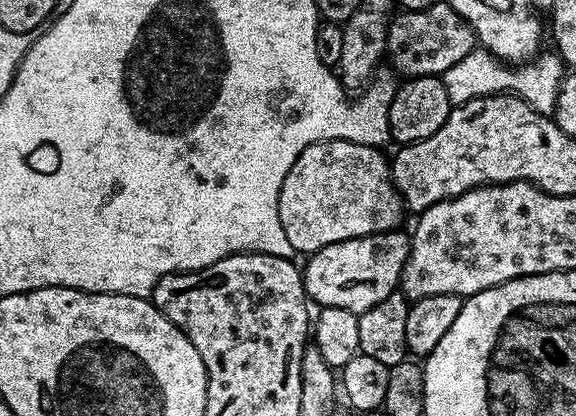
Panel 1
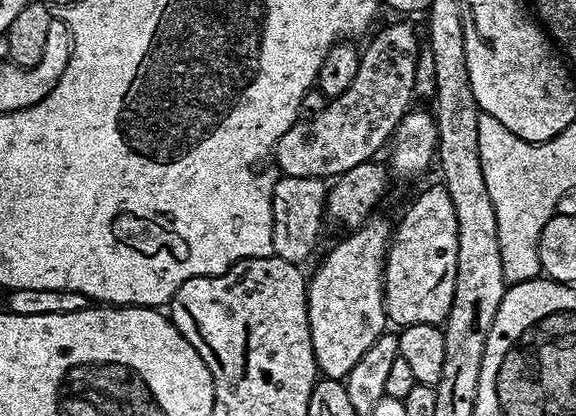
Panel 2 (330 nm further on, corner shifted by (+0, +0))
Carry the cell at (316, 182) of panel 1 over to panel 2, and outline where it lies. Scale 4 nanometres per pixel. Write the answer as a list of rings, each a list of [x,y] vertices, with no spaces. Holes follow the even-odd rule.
[[[281,175],[272,185],[272,251],[286,262],[303,265],[304,259],[316,244],[320,223],[326,220],[326,184],[318,177],[290,177]]]

